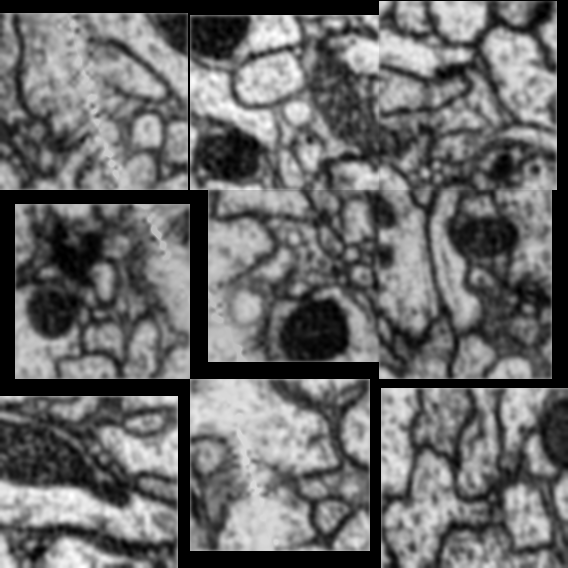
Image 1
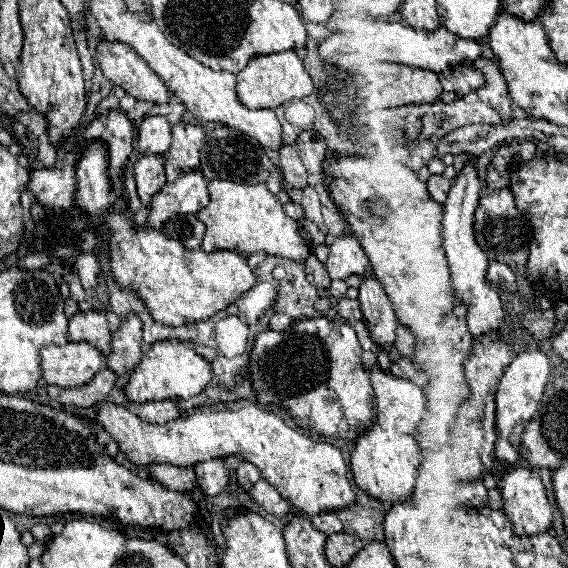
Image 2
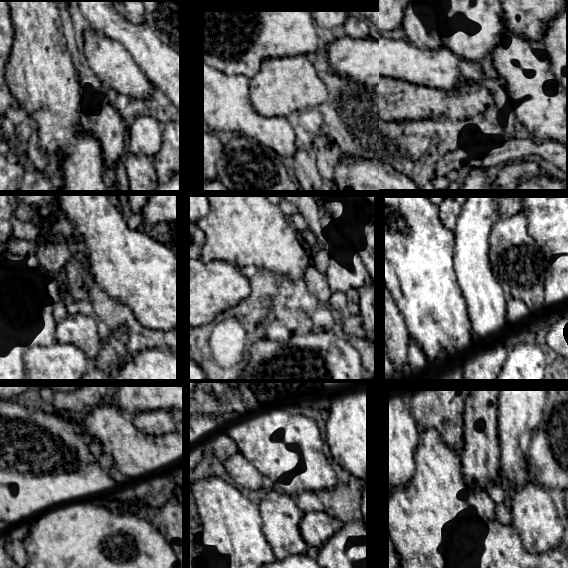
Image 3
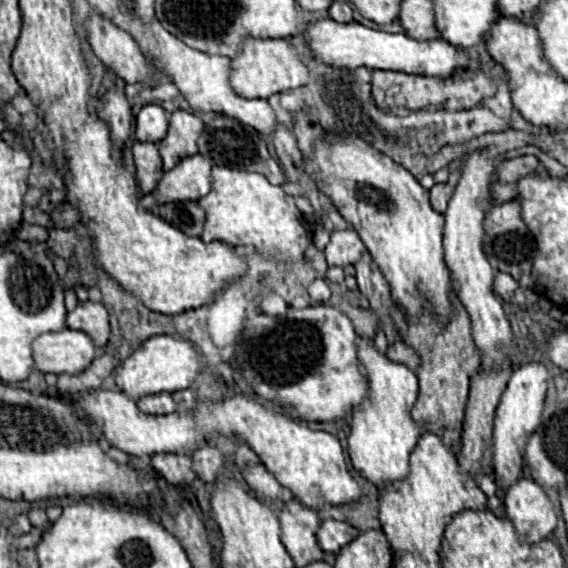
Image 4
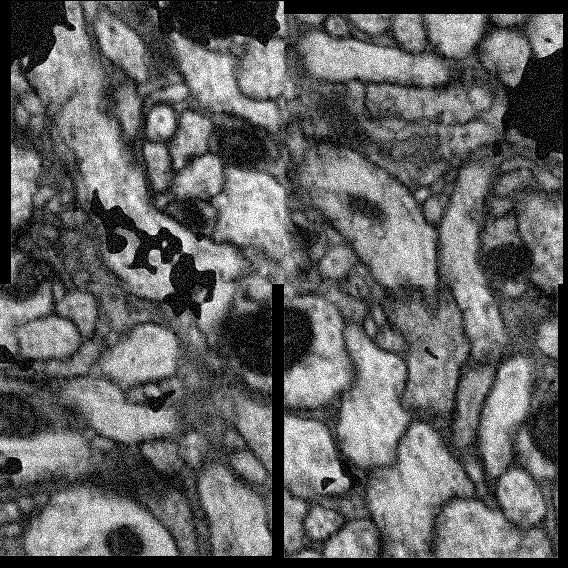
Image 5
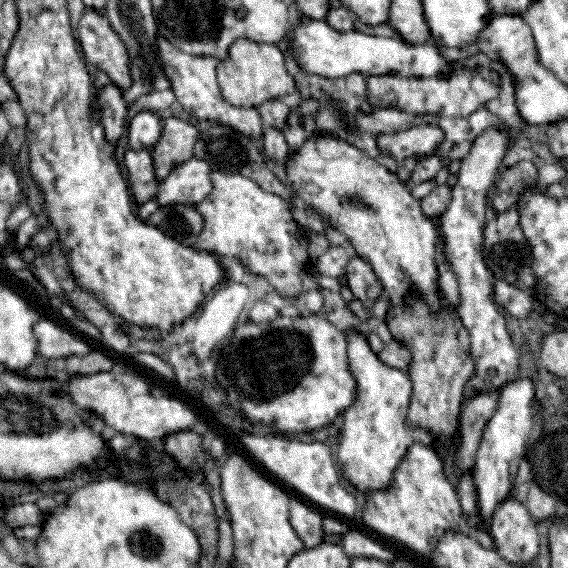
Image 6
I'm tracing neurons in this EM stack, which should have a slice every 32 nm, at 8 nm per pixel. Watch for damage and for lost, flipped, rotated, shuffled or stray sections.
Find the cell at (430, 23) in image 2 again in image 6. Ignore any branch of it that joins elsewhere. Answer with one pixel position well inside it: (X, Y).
(405, 15)

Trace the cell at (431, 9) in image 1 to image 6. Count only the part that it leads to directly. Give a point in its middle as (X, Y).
(457, 6)

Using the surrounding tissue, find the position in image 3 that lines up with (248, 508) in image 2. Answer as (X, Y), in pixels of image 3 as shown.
(225, 483)

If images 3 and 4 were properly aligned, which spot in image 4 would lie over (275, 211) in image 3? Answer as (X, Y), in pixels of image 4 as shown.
(275, 191)

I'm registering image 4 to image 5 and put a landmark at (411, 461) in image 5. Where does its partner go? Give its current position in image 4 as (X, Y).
(422, 472)

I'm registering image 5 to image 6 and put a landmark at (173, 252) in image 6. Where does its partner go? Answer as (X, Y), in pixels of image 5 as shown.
(190, 242)

